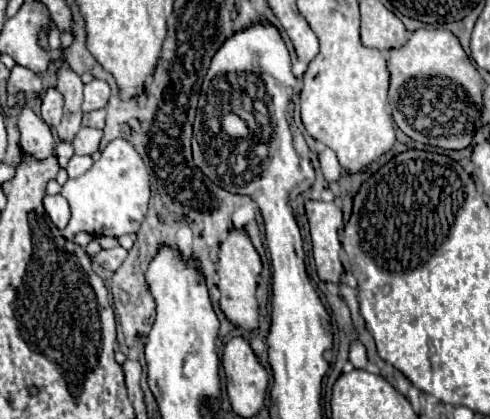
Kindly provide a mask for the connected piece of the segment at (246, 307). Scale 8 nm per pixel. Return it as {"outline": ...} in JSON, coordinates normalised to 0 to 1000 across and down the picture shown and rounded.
{"outline":[[[473,547],[465,570],[449,585],[449,623],[445,623],[445,690],[449,690],[449,742],[461,752],[461,761],[473,776],[486,776],[502,790],[518,790],[527,785],[527,723],[522,723],[522,680],[527,680],[527,661],[535,647],[535,628],[531,628],[531,609],[522,604],[522,594],[514,589],[502,551],[482,551]]]}

